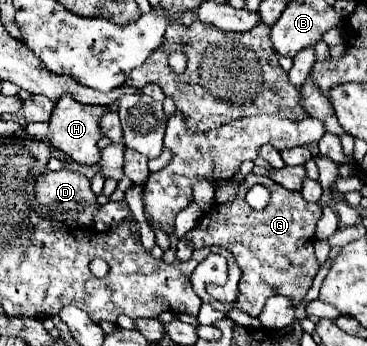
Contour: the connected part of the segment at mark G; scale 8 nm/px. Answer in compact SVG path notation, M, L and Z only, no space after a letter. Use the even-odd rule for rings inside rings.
M250 173L246 181L240 187L240 193L234 201L224 205L214 205L208 213L204 213L198 221L198 225L186 235L188 241L192 241L194 249L206 247L206 245L218 245L228 249L240 269L240 293L234 303L220 303L213 299L206 291L206 284L223 284L227 280L227 261L222 255L210 253L192 273L192 289L200 297L203 303L210 303L212 307L227 313L232 308L240 309L252 317L258 317L262 313L262 307L268 297L272 295L284 295L294 301L294 305L300 303L300 299L308 293L312 285L312 277L318 273L320 265L314 255L314 227L322 215L322 207L318 203L308 203L300 191L288 191L282 185L274 183L272 179L264 175ZM252 185L264 185L270 191L270 203L262 211L254 211L246 201L244 195Z

